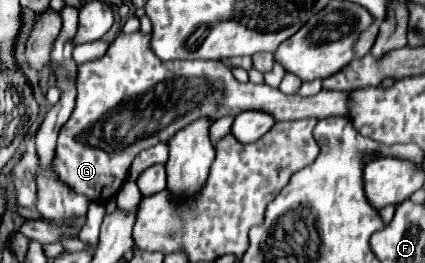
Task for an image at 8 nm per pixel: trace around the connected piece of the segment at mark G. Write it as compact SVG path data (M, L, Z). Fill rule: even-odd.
M142 31L116 37L110 43L104 57L78 65L76 91L78 91L76 107L70 119L62 125L60 135L58 135L54 169L60 175L60 179L66 185L70 185L76 193L86 195L90 201L98 201L98 203L104 203L106 199L118 193L118 189L128 177L130 163L140 151L154 147L160 141L166 143L178 129L184 129L198 117L218 119L224 115L238 115L248 109L268 111L276 117L276 121L290 121L290 119L304 119L304 117L324 119L330 115L348 117L348 97L340 91L322 89L314 97L284 95L280 89L272 89L268 85L238 83L232 71L222 61L200 61L200 59L160 61L150 49L150 35L144 35Z

